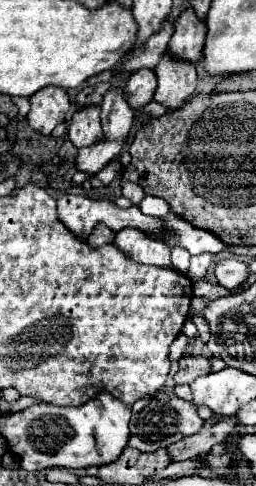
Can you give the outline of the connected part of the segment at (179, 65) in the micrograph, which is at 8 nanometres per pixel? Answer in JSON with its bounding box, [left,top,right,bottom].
[155,53,197,109]

